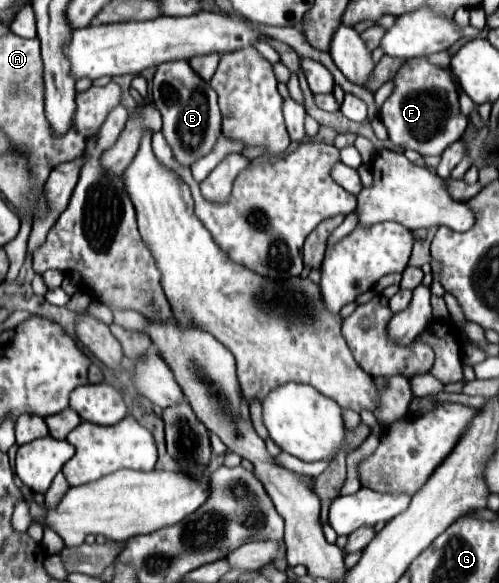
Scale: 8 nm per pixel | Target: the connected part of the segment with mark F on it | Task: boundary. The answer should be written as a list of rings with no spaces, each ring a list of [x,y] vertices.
[[[414,57],[400,67],[394,77],[392,93],[380,109],[380,121],[396,147],[418,151],[422,157],[442,155],[448,145],[462,137],[468,125],[468,117],[460,111],[458,93],[450,73],[444,67],[432,65],[426,57]]]

